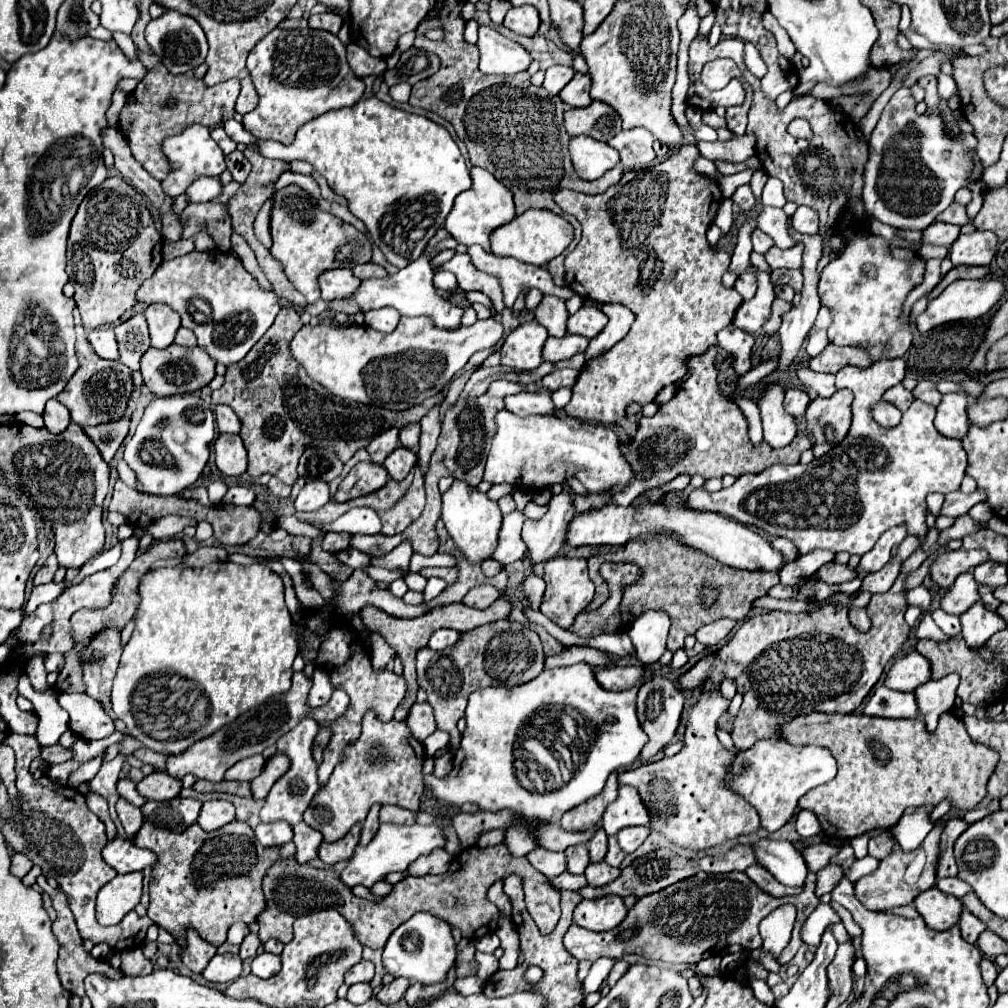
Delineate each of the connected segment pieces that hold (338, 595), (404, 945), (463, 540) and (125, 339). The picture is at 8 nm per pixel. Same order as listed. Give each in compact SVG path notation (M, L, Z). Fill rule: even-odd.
M294 537L294 539L292 539L292 549L294 549L294 553L300 555L300 561L306 565L306 573L308 573L308 577L310 577L312 587L318 589L326 601L334 601L334 603L338 605L336 615L346 617L348 621L350 621L352 613L354 613L354 611L360 611L364 605L374 605L388 614L399 618L414 618L428 612L428 607L426 607L424 603L420 605L409 605L401 598L392 595L389 590L378 589L375 581L372 581L362 569L354 571L348 581L344 581L344 583L334 583L320 567L316 567L316 565L308 559L308 555L310 555L310 551L312 551L312 545L310 545L310 539L308 539L308 537Z
M416 913L406 923L402 923L388 939L382 955L386 971L394 977L406 977L424 985L440 983L456 961L456 943L450 933L450 925L430 913Z
M454 479L452 487L442 495L442 519L458 551L462 551L468 557L468 561L472 563L484 561L494 553L498 545L502 513L500 513L498 503L488 499L486 493L480 493L476 487L470 487L466 481Z
M134 315L126 323L114 327L120 357L118 361L128 365L132 371L140 371L140 359L150 347L150 335L144 315Z

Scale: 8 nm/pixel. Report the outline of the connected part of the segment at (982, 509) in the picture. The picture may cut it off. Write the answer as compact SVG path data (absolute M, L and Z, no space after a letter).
M986 503L974 505L974 507L968 511L968 515L970 515L974 521L980 521L980 523L986 523L986 521L990 521L990 519L994 517L992 509L990 509Z

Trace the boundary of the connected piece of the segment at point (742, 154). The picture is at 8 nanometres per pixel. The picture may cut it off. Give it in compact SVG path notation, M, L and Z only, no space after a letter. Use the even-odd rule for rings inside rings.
M742 135L742 137L730 139L728 142L702 141L702 143L698 143L698 149L710 161L722 159L722 161L730 161L730 163L742 163L756 153L756 137Z

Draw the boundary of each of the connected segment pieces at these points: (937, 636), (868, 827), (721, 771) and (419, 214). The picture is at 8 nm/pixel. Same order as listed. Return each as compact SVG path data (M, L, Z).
M926 613L926 615L922 617L922 621L916 625L914 635L916 635L916 639L922 639L922 637L934 639L934 641L946 641L946 639L948 639L948 635L944 635L944 633L938 629L938 625L934 623L934 619L932 619L928 613Z
M808 713L804 717L796 717L792 721L786 721L780 727L780 737L788 743L796 745L826 745L832 753L832 757L838 763L838 775L812 791L808 791L800 801L800 809L808 809L816 813L818 821L822 823L822 831L826 837L834 839L852 839L862 833L868 833L878 827L892 827L898 823L906 807L920 807L930 805L936 807L942 799L952 797L952 805L968 811L974 809L984 797L986 797L986 783L996 767L998 753L992 749L974 743L964 723L952 715L944 713L940 715L938 727L934 733L928 733L924 729L924 723L914 719L884 719L884 717L868 717L864 713Z
M718 687L700 693L688 709L682 751L674 757L646 763L618 775L619 785L636 787L642 801L650 809L652 821L648 827L660 829L662 835L680 847L696 851L712 849L726 839L754 833L760 827L756 809L724 787L724 775L728 773L730 765L720 765L720 761L732 761L734 755L718 741L716 721L728 709L728 705L730 701Z
M378 97L360 99L352 107L328 111L316 117L314 121L298 129L296 141L288 147L276 141L256 139L236 119L224 121L222 127L230 139L234 139L236 143L244 143L246 147L254 145L256 151L266 159L282 159L288 163L294 159L304 159L312 163L314 169L324 175L330 189L348 201L350 213L366 225L372 241L380 247L386 261L396 265L398 269L416 261L424 253L428 241L444 225L446 215L450 213L456 195L472 187L470 173L462 159L462 153L458 145L454 143L454 139L450 137L450 133L442 125L436 125L422 115L412 115L402 109L390 107Z

